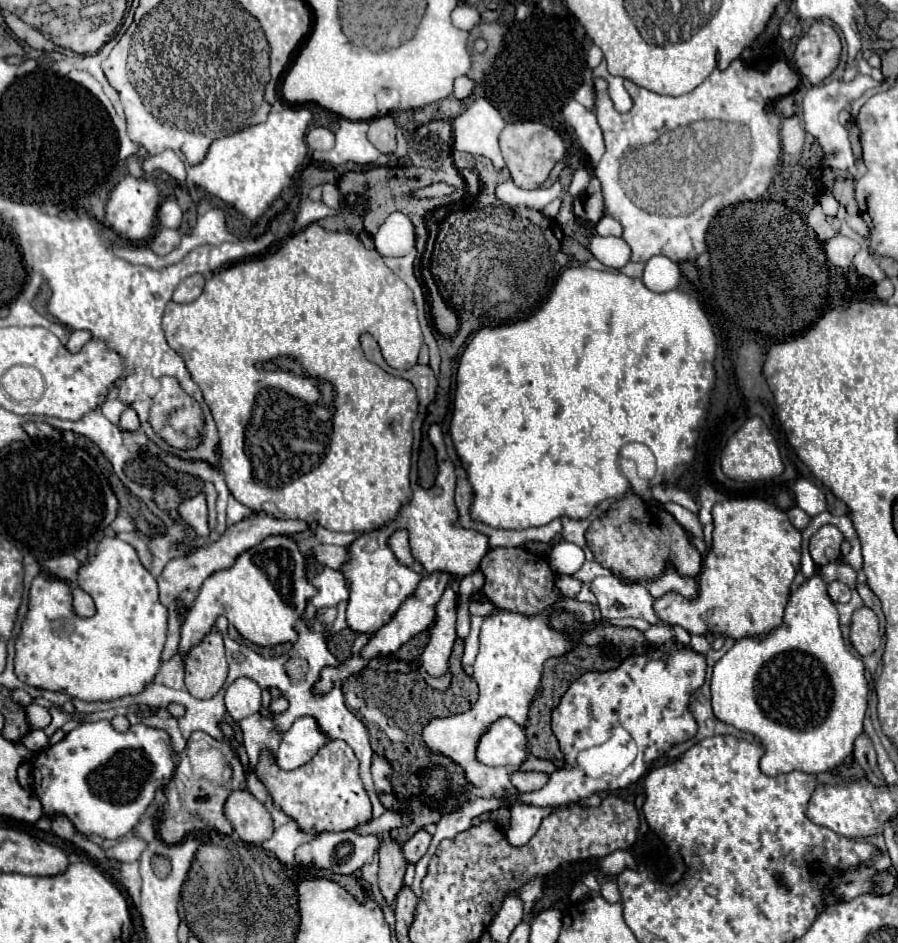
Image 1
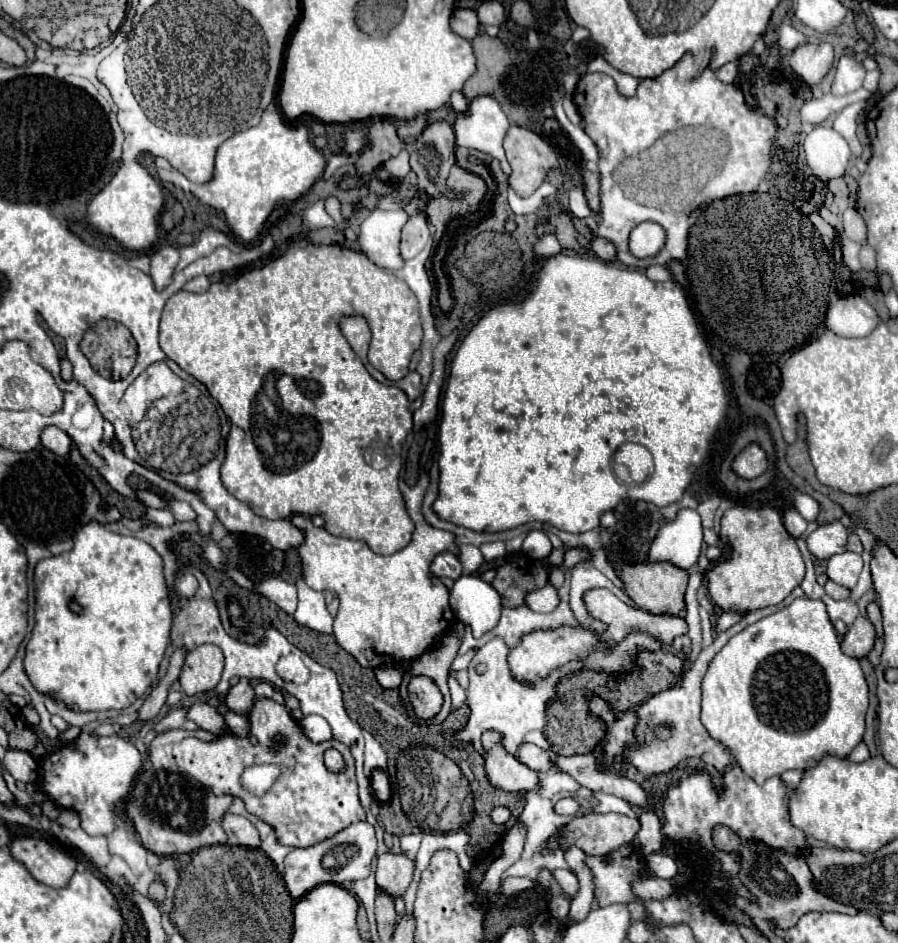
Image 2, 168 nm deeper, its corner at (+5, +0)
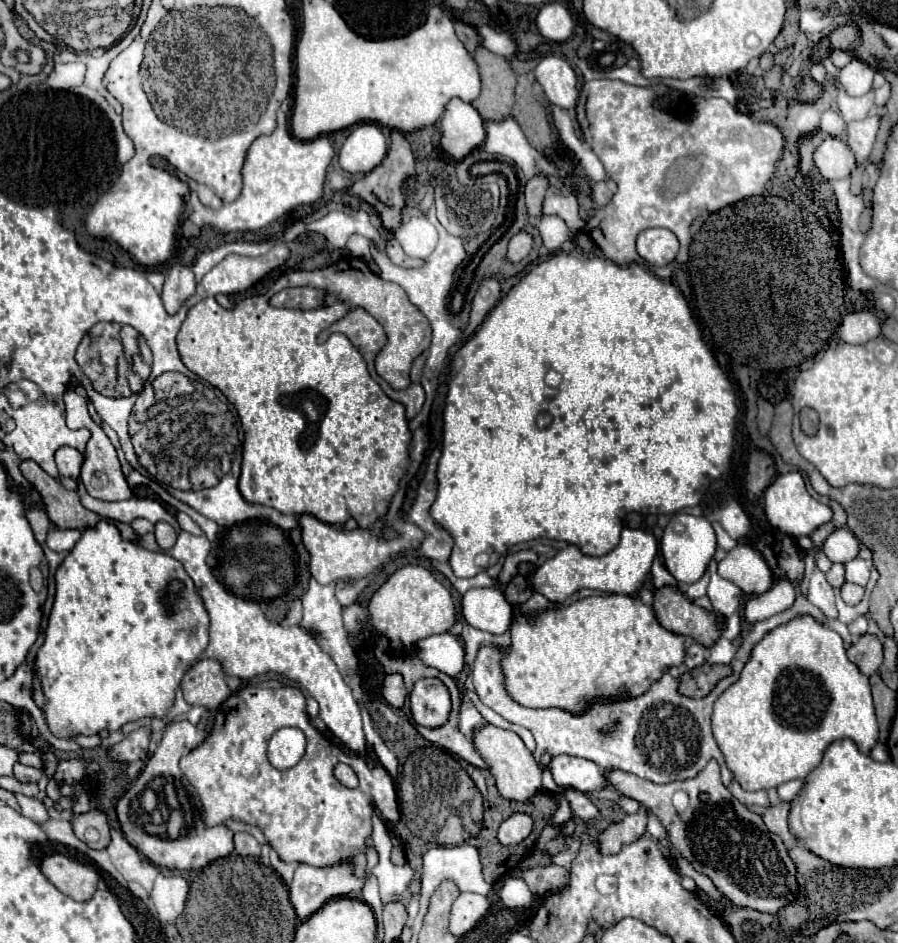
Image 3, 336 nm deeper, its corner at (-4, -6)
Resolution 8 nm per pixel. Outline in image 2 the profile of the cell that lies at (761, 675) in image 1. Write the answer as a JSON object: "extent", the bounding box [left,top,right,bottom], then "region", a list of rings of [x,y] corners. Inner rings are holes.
{"extent":[702,597,868,783],"region":[[[808,597],[794,599],[782,611],[776,611],[736,633],[714,657],[702,681],[702,725],[710,737],[734,753],[738,767],[756,783],[778,777],[788,769],[810,769],[826,753],[848,757],[862,741],[866,709],[868,685],[858,659],[840,651],[826,607],[822,601]]]}

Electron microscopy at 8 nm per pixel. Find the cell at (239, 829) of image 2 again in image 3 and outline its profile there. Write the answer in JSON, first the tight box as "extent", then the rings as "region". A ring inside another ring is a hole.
{"extent":[233,833,261,857],"region":[[[235,833],[233,841],[235,841],[235,853],[237,855],[241,855],[241,857],[247,857],[247,855],[259,857],[261,845],[257,843],[257,839],[253,835],[249,835],[249,833]]]}

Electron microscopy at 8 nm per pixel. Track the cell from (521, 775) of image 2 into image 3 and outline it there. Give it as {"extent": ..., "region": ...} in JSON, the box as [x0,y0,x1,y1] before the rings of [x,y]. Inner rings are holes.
{"extent":[473,725,541,801],"region":[[[485,725],[473,733],[473,745],[483,757],[483,761],[489,765],[489,771],[493,773],[497,781],[497,789],[505,799],[513,801],[527,801],[537,791],[541,791],[541,765],[533,759],[531,751],[525,747],[519,735],[507,729],[499,729],[495,725]]]}

